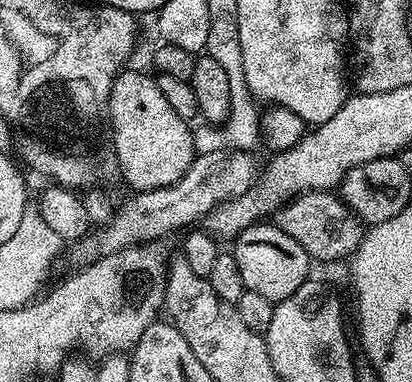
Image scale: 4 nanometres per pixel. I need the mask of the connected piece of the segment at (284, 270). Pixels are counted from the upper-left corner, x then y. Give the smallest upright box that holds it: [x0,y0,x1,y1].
[233,223,313,303]

